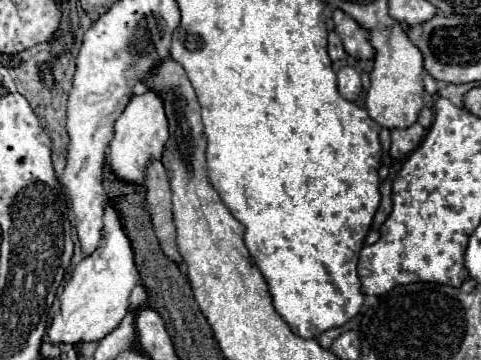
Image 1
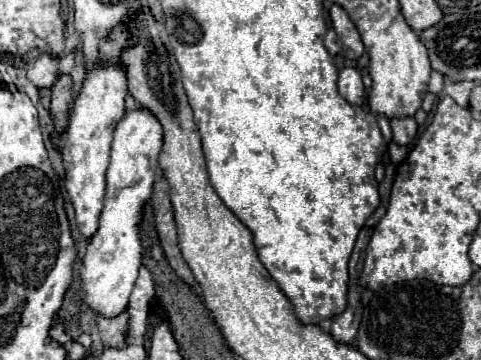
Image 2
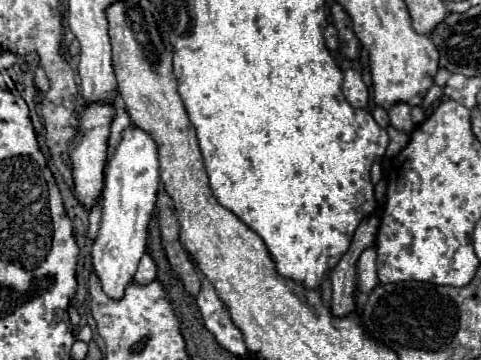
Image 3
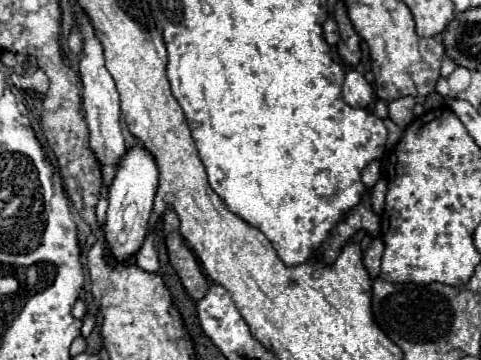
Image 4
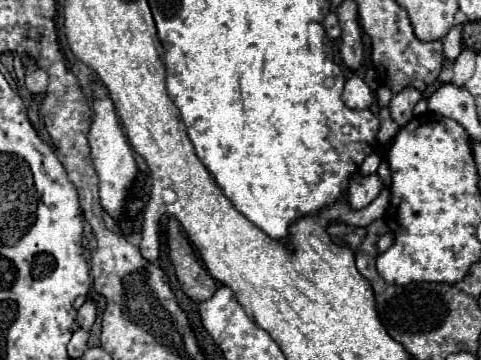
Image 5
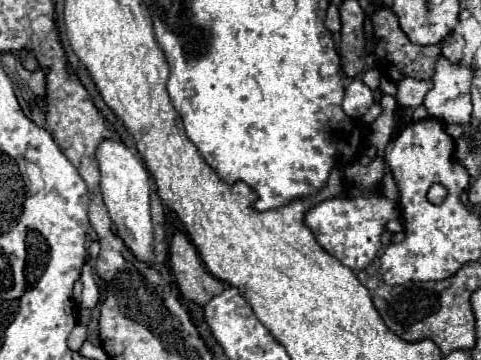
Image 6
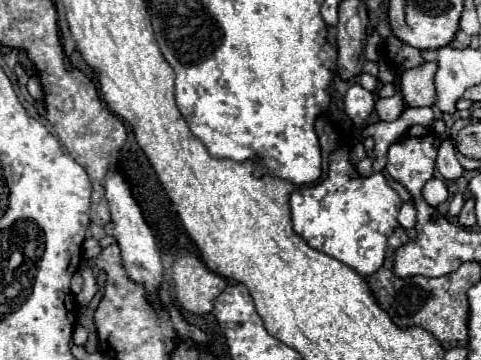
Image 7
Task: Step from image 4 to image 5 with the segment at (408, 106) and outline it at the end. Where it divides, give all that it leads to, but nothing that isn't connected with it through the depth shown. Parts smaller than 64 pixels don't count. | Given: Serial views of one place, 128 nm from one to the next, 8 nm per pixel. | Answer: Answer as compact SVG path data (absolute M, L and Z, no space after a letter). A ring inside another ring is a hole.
M404 88L402 92L394 94L394 98L390 102L390 114L398 126L404 126L412 120L414 106L420 98L422 98L422 92L416 88Z

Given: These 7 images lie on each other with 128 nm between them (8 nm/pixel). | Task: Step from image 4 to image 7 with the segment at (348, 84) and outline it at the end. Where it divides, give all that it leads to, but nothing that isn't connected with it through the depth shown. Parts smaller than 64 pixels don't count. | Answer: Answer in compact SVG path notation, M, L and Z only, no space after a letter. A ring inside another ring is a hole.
M352 84L344 96L344 112L354 122L356 130L364 130L366 120L374 110L374 96L360 84Z

